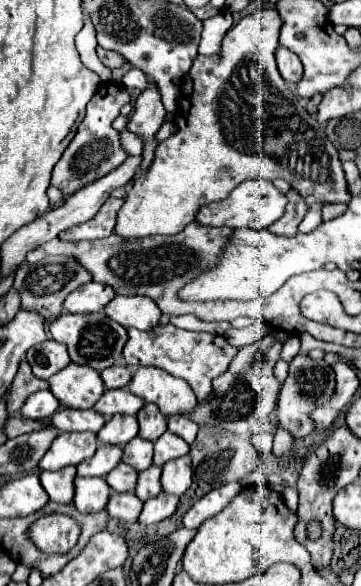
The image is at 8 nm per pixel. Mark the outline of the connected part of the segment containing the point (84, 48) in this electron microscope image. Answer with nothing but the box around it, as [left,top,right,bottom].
[75,16,111,78]

